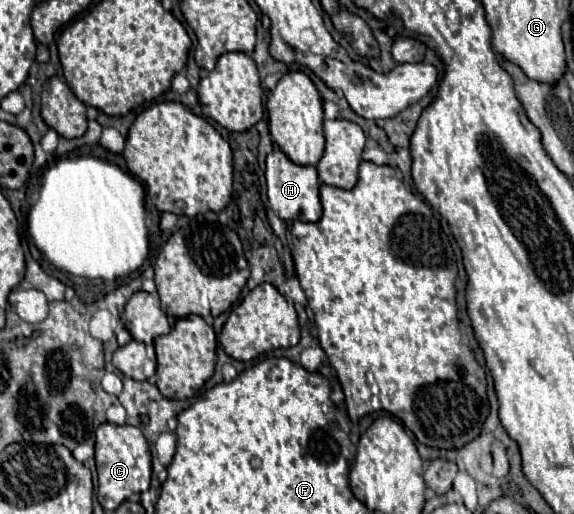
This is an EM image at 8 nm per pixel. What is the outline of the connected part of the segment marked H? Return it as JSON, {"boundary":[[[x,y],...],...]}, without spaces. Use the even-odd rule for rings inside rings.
{"boundary":[[[275,149],[271,155],[267,155],[267,197],[269,203],[275,211],[275,215],[283,221],[305,221],[305,223],[317,223],[321,217],[321,201],[319,201],[319,177],[317,177],[317,169],[307,165],[295,165],[293,161],[289,161],[289,157]]]}

